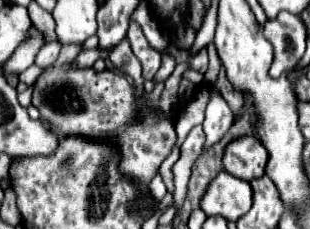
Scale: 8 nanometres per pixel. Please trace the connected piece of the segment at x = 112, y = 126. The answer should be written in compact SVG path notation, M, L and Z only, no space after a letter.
M70 63L64 67L48 67L34 83L32 105L40 111L40 117L50 123L58 137L86 135L94 139L108 139L110 135L122 151L120 171L134 177L142 185L144 193L148 193L150 179L158 173L160 163L168 157L176 143L176 131L170 119L154 117L150 111L144 113L142 121L134 117L138 109L132 87L122 75L108 69L100 73L94 69L72 69Z

